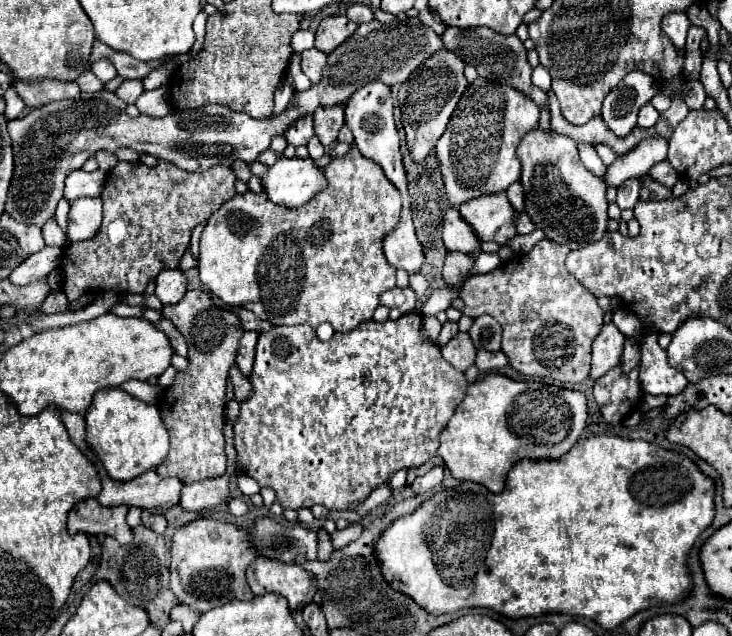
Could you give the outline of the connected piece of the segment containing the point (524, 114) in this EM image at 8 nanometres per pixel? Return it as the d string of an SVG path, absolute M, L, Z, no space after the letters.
M474 82L466 88L454 116L436 144L436 156L442 166L444 190L452 206L460 206L476 196L506 190L520 178L520 162L516 148L522 138L538 128L540 108L522 92L510 86L494 86Z

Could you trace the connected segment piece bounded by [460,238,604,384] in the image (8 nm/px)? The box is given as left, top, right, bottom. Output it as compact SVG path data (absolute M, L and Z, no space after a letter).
M544 238L544 240L540 240L530 252L526 252L526 254L514 254L512 258L504 260L496 270L492 270L492 272L488 272L488 274L470 276L470 278L464 282L462 290L460 290L460 298L462 298L462 302L464 302L462 314L466 314L466 316L470 316L470 318L478 318L478 316L482 316L482 314L488 314L488 316L494 316L494 318L500 322L500 326L502 326L502 352L508 356L510 366L512 366L514 370L522 372L524 376L554 378L554 380L560 380L560 382L572 382L572 384L574 384L574 382L584 382L584 380L590 376L590 350L592 350L594 338L598 336L598 332L600 332L600 328L602 328L602 324L604 324L604 320L602 320L602 318L604 318L604 312L600 310L600 306L598 306L598 302L596 302L596 296L594 296L592 292L588 292L588 290L566 270L564 260L566 260L568 252L570 252L570 248L566 248L566 244L554 244L554 242L550 242L548 238Z

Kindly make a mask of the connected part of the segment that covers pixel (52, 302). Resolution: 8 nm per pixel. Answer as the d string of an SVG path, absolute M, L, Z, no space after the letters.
M50 292L42 304L44 314L60 314L60 312L68 312L68 310L70 310L70 302L68 302L68 298L64 298L62 292Z

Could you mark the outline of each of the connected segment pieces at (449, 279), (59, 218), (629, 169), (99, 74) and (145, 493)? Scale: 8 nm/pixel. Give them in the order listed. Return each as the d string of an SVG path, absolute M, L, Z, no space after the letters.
M448 252L446 262L444 262L444 272L442 272L442 278L444 278L446 286L448 288L460 286L468 278L472 266L474 266L474 260L468 254L464 254L464 252Z
M62 198L60 202L58 202L58 208L56 208L56 222L58 222L58 226L64 230L64 228L68 228L68 208L70 208L70 204L66 204L66 200Z
M650 136L644 138L630 152L616 156L616 160L608 166L604 182L608 186L620 186L628 178L644 178L650 168L658 162L664 162L668 156L668 138Z
M98 60L98 62L94 62L94 64L92 64L92 72L94 72L94 76L96 76L98 80L102 80L102 82L110 82L112 78L118 76L118 74L116 74L116 68L114 68L108 60Z
M148 470L130 482L118 482L102 476L102 492L98 502L102 506L138 506L150 512L164 514L180 504L184 482L178 478L160 478L156 470Z

